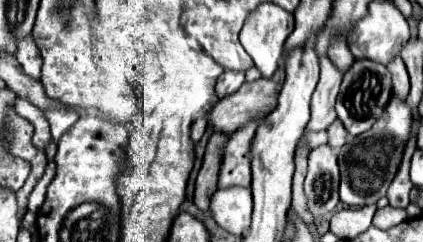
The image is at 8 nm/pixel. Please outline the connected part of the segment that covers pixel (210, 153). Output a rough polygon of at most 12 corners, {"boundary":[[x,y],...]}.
{"boundary":[[216,132],[206,146],[194,202],[208,210],[216,192],[220,150],[228,136]]}

